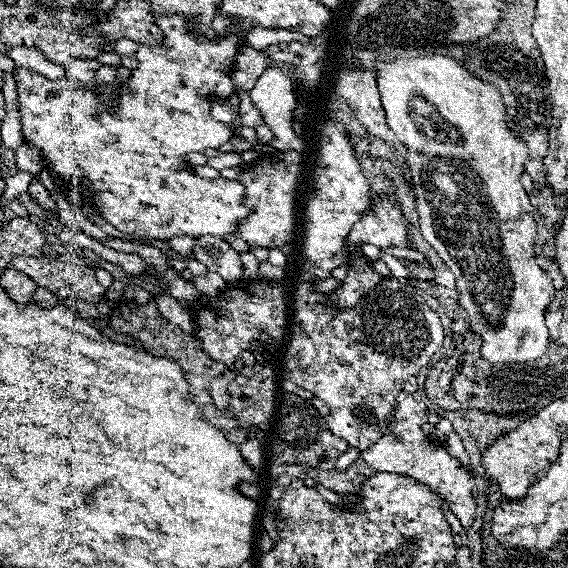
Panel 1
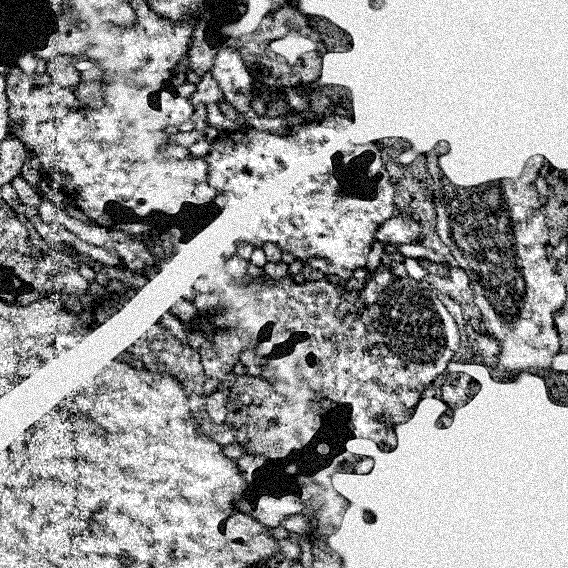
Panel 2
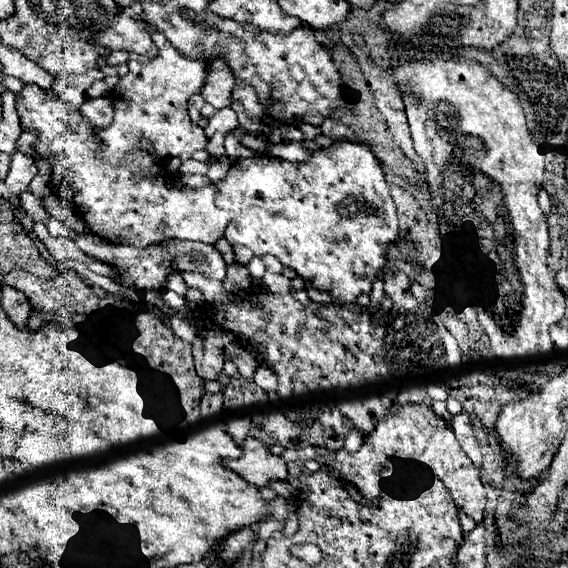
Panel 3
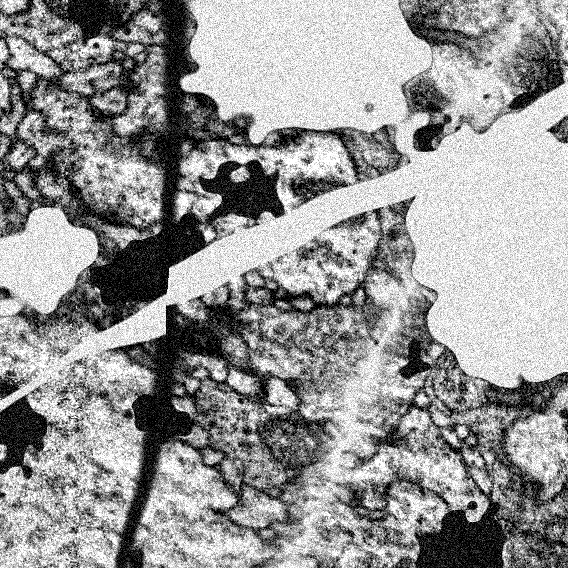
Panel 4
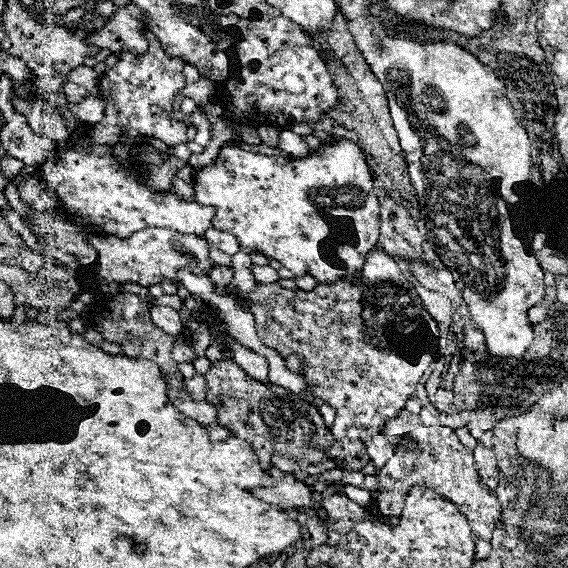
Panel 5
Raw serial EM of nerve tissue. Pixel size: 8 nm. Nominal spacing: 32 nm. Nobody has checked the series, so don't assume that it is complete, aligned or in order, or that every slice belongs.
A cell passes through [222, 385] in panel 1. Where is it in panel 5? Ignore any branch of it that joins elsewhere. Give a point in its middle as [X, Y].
[196, 388]

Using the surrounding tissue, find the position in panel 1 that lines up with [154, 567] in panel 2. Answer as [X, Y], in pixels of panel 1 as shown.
[154, 548]

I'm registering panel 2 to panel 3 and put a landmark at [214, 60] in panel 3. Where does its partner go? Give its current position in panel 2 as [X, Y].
[197, 30]

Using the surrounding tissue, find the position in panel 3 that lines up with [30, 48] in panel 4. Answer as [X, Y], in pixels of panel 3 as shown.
[19, 56]

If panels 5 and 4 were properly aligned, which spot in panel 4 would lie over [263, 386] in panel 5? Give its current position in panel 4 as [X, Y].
[259, 407]

